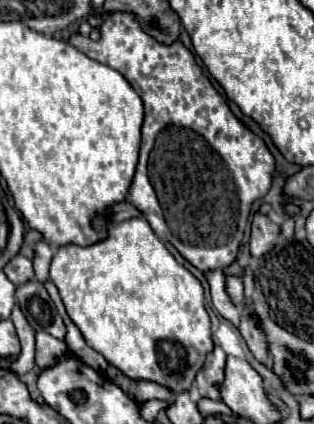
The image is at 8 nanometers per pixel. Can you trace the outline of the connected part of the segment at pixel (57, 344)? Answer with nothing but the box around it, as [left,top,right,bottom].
[36,333,68,369]

